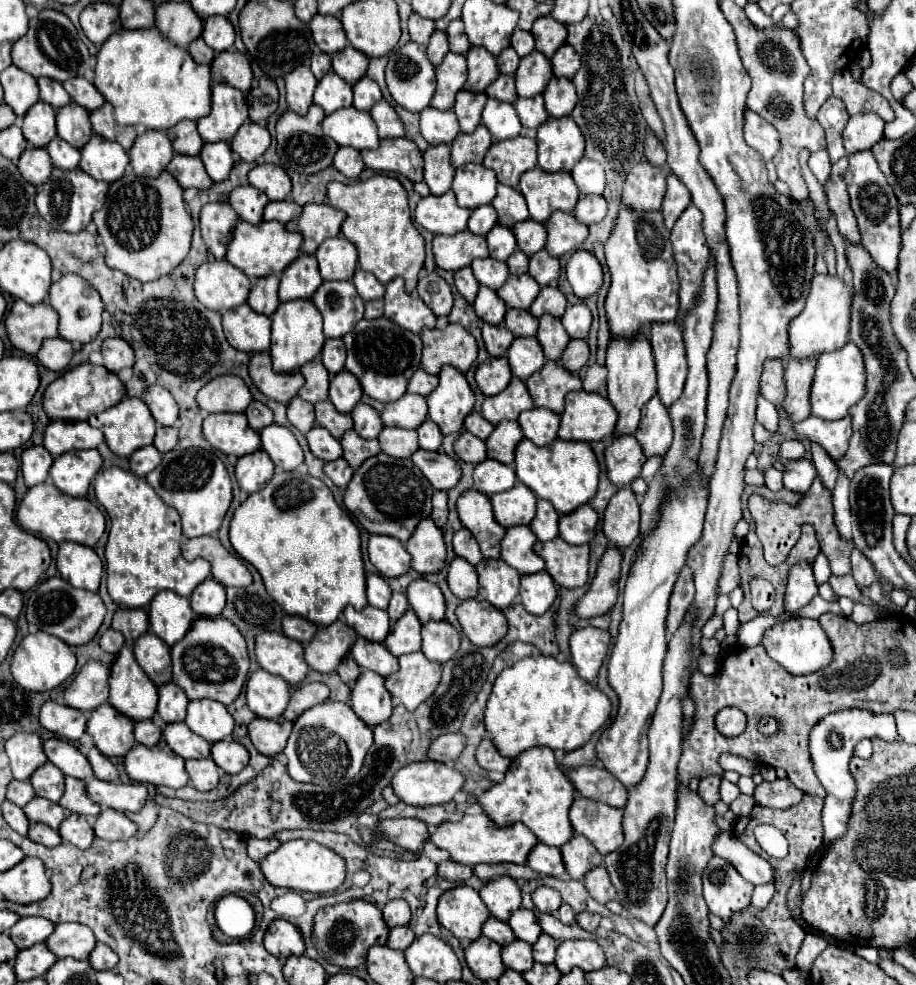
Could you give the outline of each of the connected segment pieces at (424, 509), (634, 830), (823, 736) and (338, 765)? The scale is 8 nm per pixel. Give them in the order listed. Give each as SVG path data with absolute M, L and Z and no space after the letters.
M381 452L365 460L359 470L355 470L351 484L347 486L343 504L367 532L393 536L401 542L407 542L417 524L431 516L433 492L435 488L431 488L429 480L423 476L423 472L419 472L413 460L399 460Z
M687 622L681 624L679 632L675 632L673 640L667 648L667 658L663 664L663 694L659 698L657 710L653 714L651 726L649 726L649 768L645 778L635 786L629 788L629 802L625 806L623 816L623 830L625 830L625 842L623 848L611 852L605 856L605 868L611 876L611 882L617 890L617 900L623 904L627 912L643 920L645 924L653 926L659 916L663 914L663 908L667 904L667 890L665 890L665 864L667 864L667 844L671 840L673 820L675 820L675 784L677 784L677 762L681 756L681 720L683 712L679 708L679 696L683 696L683 688L687 688Z
M841 710L823 718L811 730L811 760L815 774L825 788L825 806L823 806L823 828L825 828L825 848L841 840L849 830L849 818L853 812L853 802L857 794L855 778L849 772L849 760L853 748L863 738L881 738L885 742L895 742L899 738L893 714L873 714L869 710Z
M327 700L315 708L309 708L295 720L287 748L283 752L289 760L287 770L293 780L333 786L347 784L361 770L371 744L373 730L361 718L357 718L351 706Z

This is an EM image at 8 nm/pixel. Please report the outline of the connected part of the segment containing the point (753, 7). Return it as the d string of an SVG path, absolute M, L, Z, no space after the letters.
M749 2L747 6L745 6L745 14L747 14L747 18L757 26L757 28L773 28L775 26L775 22L773 22L773 18L769 18L769 16L765 16L759 8L757 8L757 4L755 2Z

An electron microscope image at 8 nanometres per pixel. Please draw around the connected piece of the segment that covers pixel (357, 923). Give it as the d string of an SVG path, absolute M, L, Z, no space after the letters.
M351 900L343 904L333 904L321 908L315 916L313 928L313 944L321 958L341 968L357 968L365 964L367 950L375 944L385 944L389 936L389 928L381 916L381 910L365 900Z

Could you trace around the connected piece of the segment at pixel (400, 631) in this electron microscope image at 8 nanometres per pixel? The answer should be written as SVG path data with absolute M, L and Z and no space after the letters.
M411 608L395 622L385 644L393 656L403 656L421 650L421 622Z

